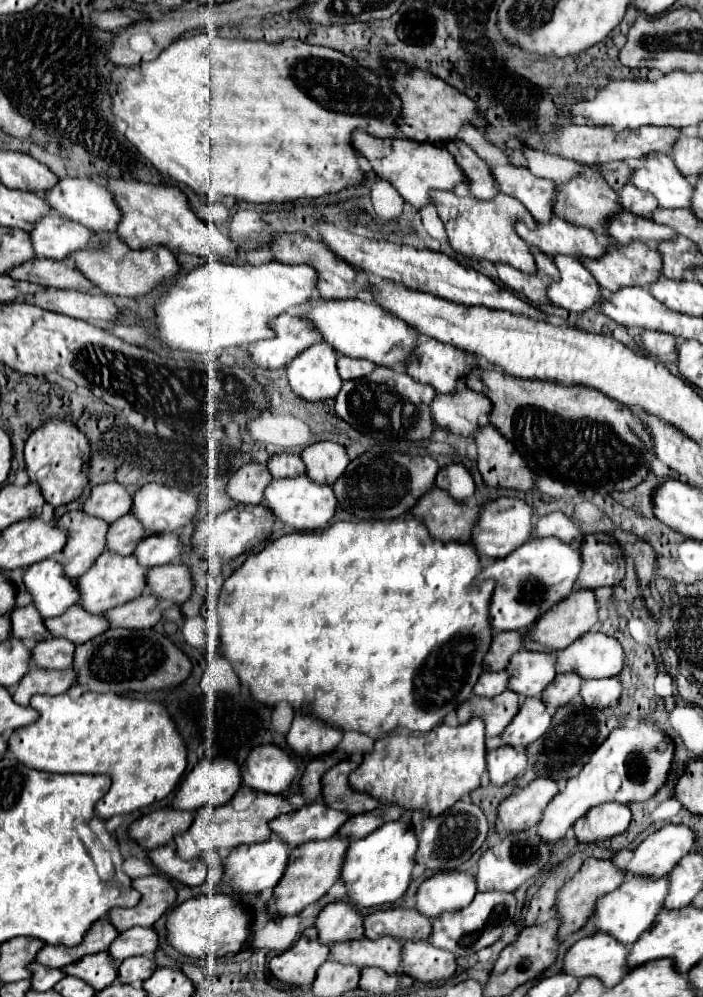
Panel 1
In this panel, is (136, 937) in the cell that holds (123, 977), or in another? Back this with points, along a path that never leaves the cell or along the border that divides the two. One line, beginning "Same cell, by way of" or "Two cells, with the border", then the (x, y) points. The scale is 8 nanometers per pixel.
Two cells, with the border (117, 964), (120, 964), (122, 961), (124, 961), (124, 959), (129, 959), (130, 957), (143, 955), (152, 956)

